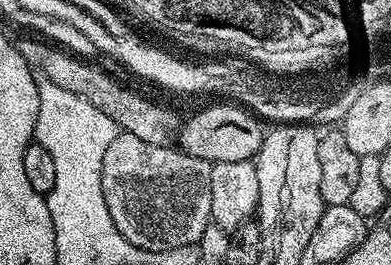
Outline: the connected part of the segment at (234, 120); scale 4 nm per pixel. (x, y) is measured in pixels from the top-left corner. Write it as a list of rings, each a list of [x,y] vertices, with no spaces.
[[[219,101],[216,107],[204,106],[190,118],[179,128],[177,146],[180,151],[201,157],[212,165],[225,161],[254,160],[259,154],[265,131],[259,128],[260,120],[250,110],[231,101]]]

